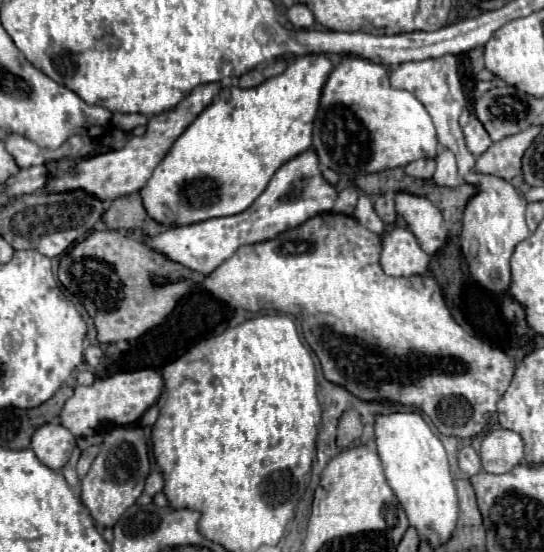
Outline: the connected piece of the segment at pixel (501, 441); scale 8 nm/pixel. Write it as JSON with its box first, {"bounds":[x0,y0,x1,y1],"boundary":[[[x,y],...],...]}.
{"bounds":[481,430,523,474],"boundary":[[[495,430],[481,442],[481,466],[491,474],[511,472],[523,460],[523,440],[511,430]]]}

